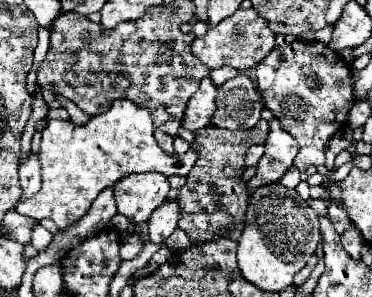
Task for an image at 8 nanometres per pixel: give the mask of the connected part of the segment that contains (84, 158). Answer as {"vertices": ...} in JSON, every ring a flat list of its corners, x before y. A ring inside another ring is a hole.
{"vertices":[[116,100,104,114,92,116,88,124,74,126,72,122,50,120,42,132,40,162,42,162,42,188,32,198,20,202,16,212,34,220,50,218,60,230,76,224,98,198,98,194,114,186,116,180,130,172,160,172,164,176,186,176,198,160,196,148,182,156,168,156,160,150,154,138,152,114,148,108,136,106,132,100]]}

